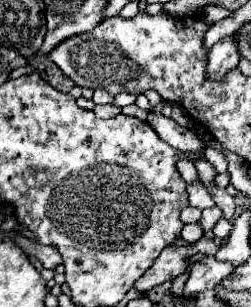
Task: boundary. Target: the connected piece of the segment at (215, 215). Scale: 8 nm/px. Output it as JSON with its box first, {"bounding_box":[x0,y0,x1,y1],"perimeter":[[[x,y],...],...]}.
{"bounding_box":[199,207,221,231],"perimeter":[[[209,207],[209,209],[203,209],[203,215],[199,219],[199,223],[203,225],[203,231],[209,231],[215,227],[215,223],[221,219],[221,209],[219,207]]]}

